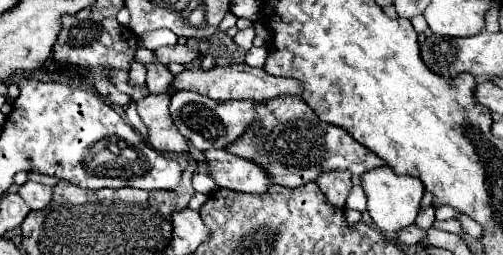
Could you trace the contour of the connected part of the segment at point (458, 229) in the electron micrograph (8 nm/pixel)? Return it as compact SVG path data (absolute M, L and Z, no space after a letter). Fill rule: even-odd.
M452 218L447 221L435 220L433 226L437 229L454 233L454 234L460 234L463 232L461 222L456 218Z

